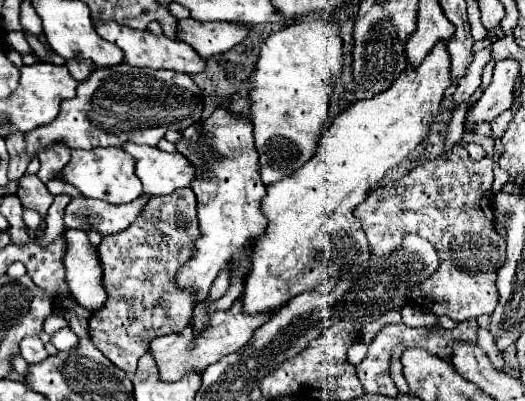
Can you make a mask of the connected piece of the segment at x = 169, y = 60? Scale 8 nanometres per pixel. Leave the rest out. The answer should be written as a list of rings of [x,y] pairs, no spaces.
[[[102,21],[94,23],[96,33],[110,43],[116,43],[124,51],[124,61],[134,67],[150,67],[150,69],[172,69],[178,73],[200,73],[204,69],[204,59],[184,41],[168,39],[166,35],[154,35],[148,29],[132,29],[120,25],[116,21]]]

